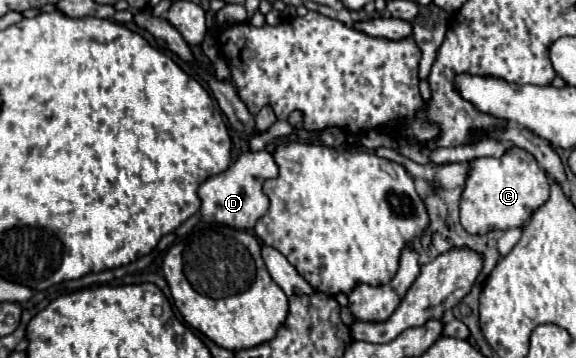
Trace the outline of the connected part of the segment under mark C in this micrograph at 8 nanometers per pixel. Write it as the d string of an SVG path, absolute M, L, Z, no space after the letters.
M514 144L498 158L472 158L460 198L460 224L470 234L486 234L488 230L508 230L522 226L548 200L550 180L538 166L536 158Z

